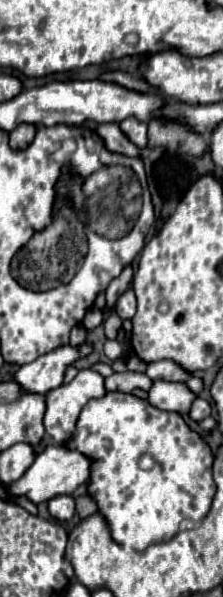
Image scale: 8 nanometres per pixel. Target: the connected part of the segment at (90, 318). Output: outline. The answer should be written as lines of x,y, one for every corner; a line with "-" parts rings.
90,308
90,310
86,312
84,320
82,320
82,324
86,326
86,330
92,330
92,328
96,328
100,322
102,322
102,312
100,312
98,308

